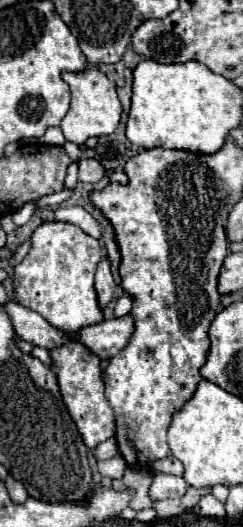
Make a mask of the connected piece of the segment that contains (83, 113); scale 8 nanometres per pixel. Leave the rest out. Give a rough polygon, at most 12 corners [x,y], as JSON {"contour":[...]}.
{"contour":[[97,67],[61,77],[71,107],[65,139],[81,145],[121,119],[115,85]]}

